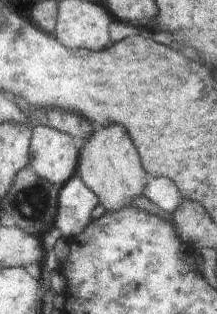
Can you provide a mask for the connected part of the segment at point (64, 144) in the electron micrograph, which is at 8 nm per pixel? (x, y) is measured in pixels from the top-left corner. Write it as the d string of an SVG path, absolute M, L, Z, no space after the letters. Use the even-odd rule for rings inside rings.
M50 126L34 127L34 160L30 168L39 177L55 185L72 178L78 166L78 150L70 135Z

